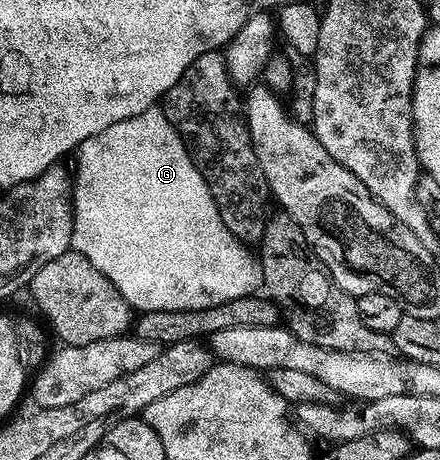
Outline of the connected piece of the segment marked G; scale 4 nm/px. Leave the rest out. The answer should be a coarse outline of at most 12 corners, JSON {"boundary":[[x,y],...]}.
{"boundary":[[151,108],[84,140],[70,244],[135,311],[262,286]]}

